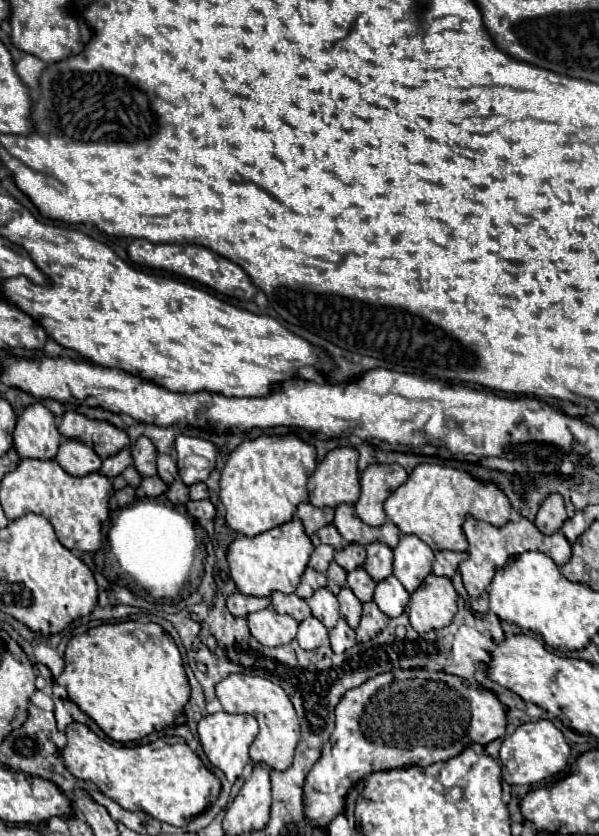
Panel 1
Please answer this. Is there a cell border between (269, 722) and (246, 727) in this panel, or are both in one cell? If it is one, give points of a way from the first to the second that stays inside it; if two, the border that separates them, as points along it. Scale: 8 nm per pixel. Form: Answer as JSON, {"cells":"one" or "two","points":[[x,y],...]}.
{"cells":"two","points":[[224,711],[232,715],[251,715],[258,722],[259,735],[255,738],[255,742],[253,742],[249,750],[249,767]]}

